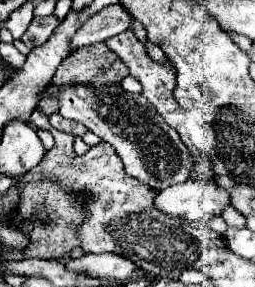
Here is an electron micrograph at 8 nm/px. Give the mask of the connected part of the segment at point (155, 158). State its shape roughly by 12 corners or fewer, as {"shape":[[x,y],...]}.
{"shape":[[121,86],[39,98],[109,142],[153,190],[189,178],[179,134]]}

